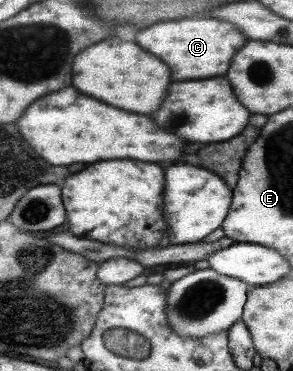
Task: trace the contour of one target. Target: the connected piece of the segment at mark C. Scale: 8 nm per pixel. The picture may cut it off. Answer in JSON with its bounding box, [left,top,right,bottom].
[136,19,246,81]

